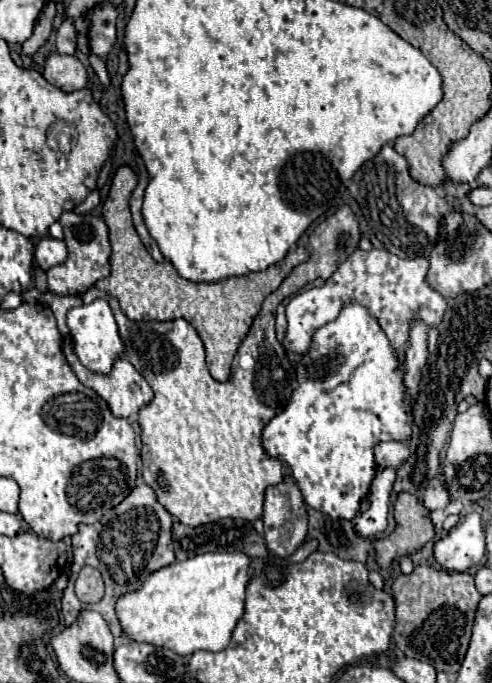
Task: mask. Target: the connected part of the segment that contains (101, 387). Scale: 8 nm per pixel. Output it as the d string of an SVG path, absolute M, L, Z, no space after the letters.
M69 342L65 344L63 352L65 352L65 358L67 358L67 362L71 364L73 372L77 374L77 378L79 378L83 384L87 384L87 388L95 390L95 392L107 402L107 406L111 408L111 414L113 414L113 416L127 418L127 416L131 416L131 414L137 414L141 408L145 408L145 406L153 400L153 390L149 388L149 384L145 382L145 378L133 368L133 364L131 364L129 360L125 360L125 358L117 360L115 366L113 366L113 370L111 370L111 374L109 374L109 376L103 376L103 374L95 374L95 372L91 372L91 370L87 370L85 366L81 366L81 362L77 360L77 356L75 356L75 352L73 352L73 346L71 346Z

